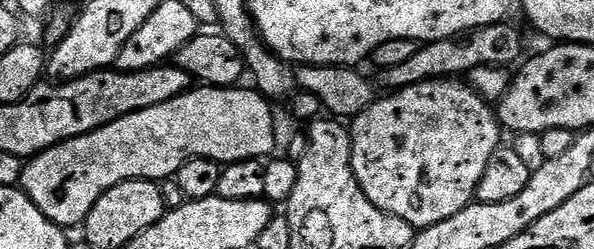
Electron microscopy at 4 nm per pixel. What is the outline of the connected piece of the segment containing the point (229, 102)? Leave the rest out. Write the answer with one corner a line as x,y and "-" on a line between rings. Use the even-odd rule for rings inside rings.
197,86
190,91
184,92
182,96
171,98
159,106
151,106
147,110
132,112
123,118
119,118
115,122
111,122
107,126
97,128
93,132
76,136
70,140
64,140
62,144
56,144
54,148
49,148
46,152
37,153
36,156
32,157
32,159
24,165
21,173
20,187
23,189
25,195
31,198
31,202
35,202
35,206
39,206
39,210
47,219
51,222
55,222
63,229
72,230
76,224
77,227
84,225
91,206
95,206
95,202
99,202
101,195
107,190
111,190
111,186
119,186
119,182
127,182
128,180
152,180
154,182
160,182
166,178
176,177
179,169
185,165
185,161
194,156
215,160
222,165
234,164
236,160
256,160
258,158
268,157
270,155
268,152
273,148
273,112
269,109
269,104
270,101
262,96
260,92
256,90
250,90
250,92
248,92
245,86
234,86
232,88

